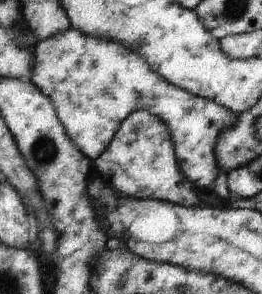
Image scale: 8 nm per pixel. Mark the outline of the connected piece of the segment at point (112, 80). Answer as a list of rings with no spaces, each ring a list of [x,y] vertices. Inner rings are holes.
[[[69,28],[56,35],[42,38],[35,42],[33,66],[28,77],[19,80],[33,83],[54,106],[56,117],[63,125],[71,142],[90,160],[96,159],[105,150],[119,123],[133,111],[146,110],[149,114],[161,119],[168,128],[169,138],[178,169],[181,174],[193,183],[196,189],[210,192],[219,173],[214,163],[212,151],[217,133],[230,125],[236,113],[228,111],[216,102],[189,94],[177,88],[154,73],[149,65],[132,50],[111,39],[92,37],[76,28]]]

